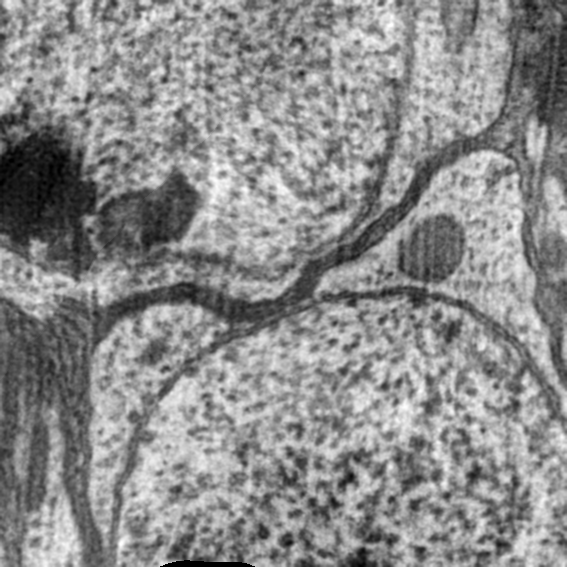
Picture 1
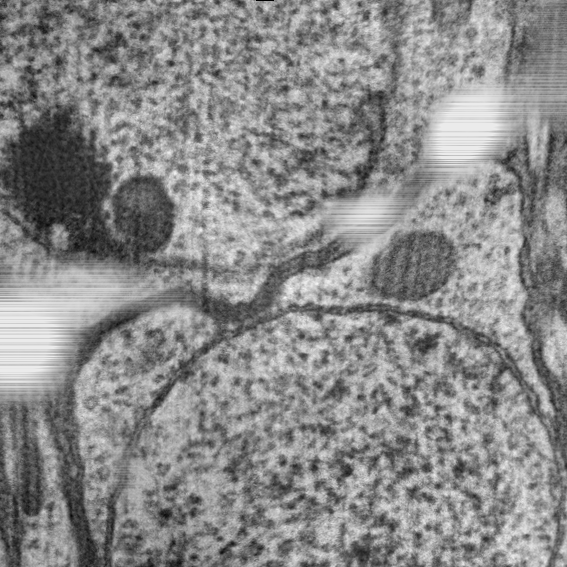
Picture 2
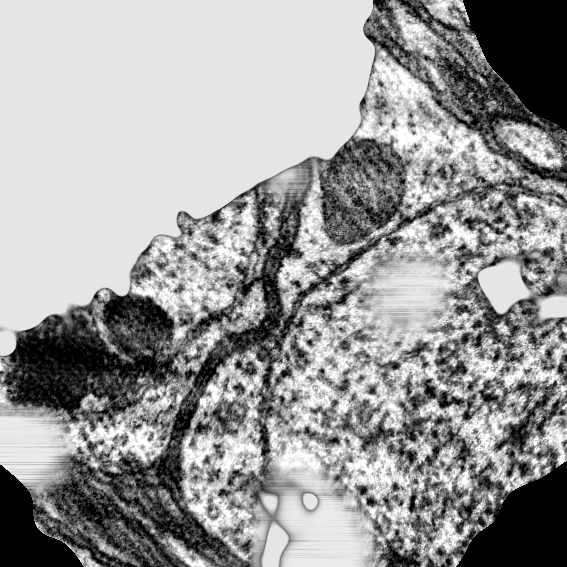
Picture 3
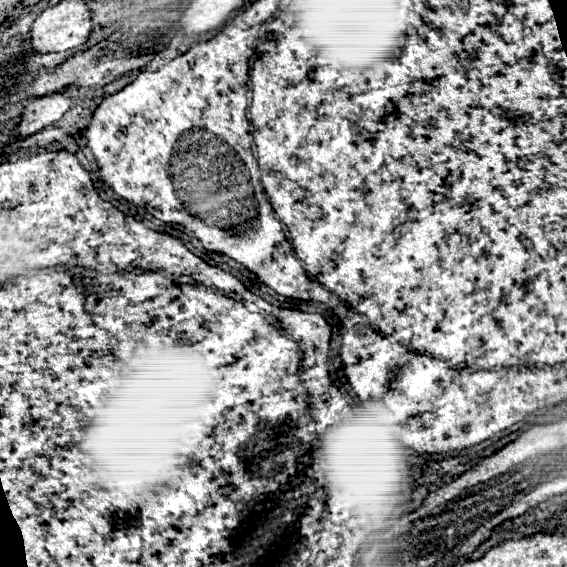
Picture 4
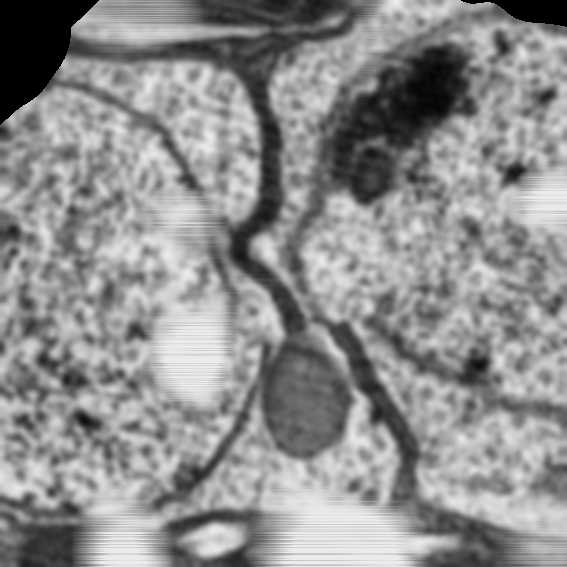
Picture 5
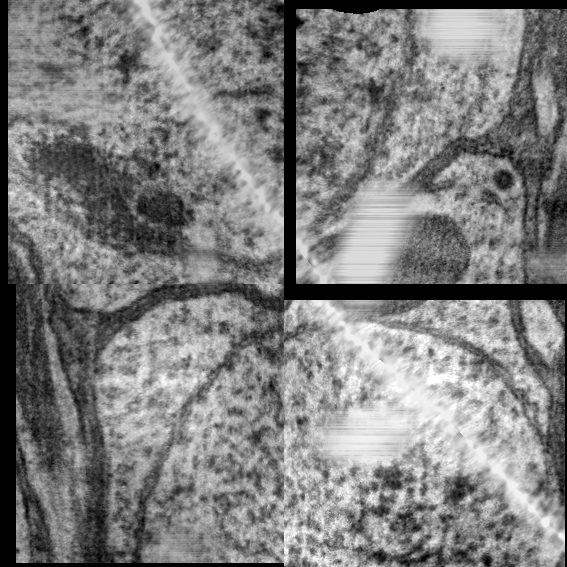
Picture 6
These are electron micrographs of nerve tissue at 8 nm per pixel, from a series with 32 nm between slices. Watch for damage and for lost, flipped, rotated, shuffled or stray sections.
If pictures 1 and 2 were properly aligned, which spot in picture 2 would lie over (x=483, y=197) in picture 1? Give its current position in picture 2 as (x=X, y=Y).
(x=480, y=219)

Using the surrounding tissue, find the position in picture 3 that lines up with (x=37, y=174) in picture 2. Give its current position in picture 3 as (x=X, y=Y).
(x=44, y=378)

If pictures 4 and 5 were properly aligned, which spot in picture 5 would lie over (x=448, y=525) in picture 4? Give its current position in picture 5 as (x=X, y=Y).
(x=254, y=4)

